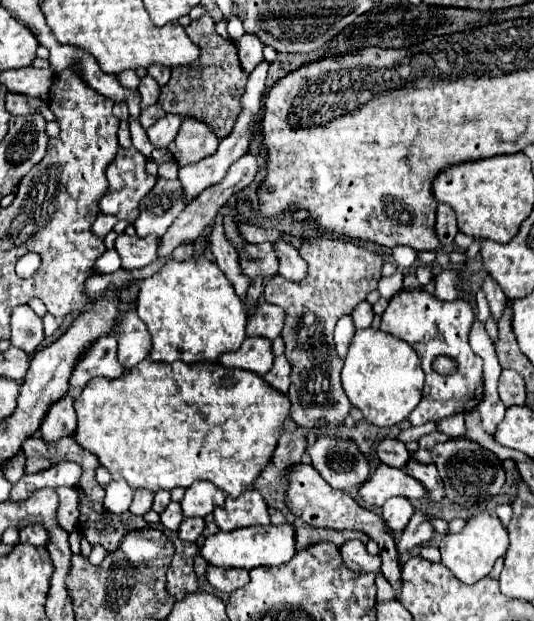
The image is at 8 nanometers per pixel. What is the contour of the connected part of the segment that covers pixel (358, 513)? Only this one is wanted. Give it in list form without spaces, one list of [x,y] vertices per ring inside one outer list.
[[[306,464],[296,466],[290,472],[290,488],[286,492],[286,506],[292,510],[296,518],[302,518],[306,524],[314,528],[330,528],[330,530],[358,530],[364,532],[368,538],[378,542],[380,546],[380,556],[382,556],[382,574],[390,582],[390,586],[398,592],[402,588],[402,576],[400,576],[400,562],[398,562],[398,552],[396,552],[396,540],[386,528],[386,522],[382,516],[378,516],[374,510],[362,508],[350,494],[342,490],[334,490],[322,476]]]

